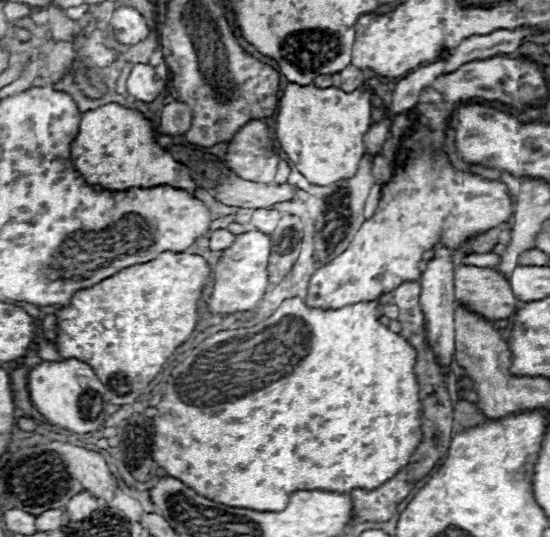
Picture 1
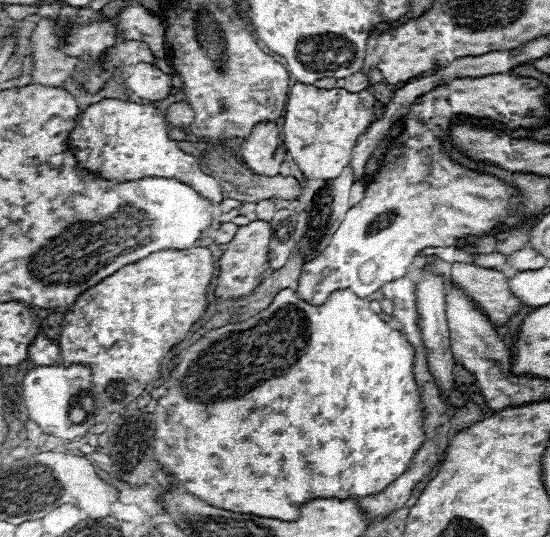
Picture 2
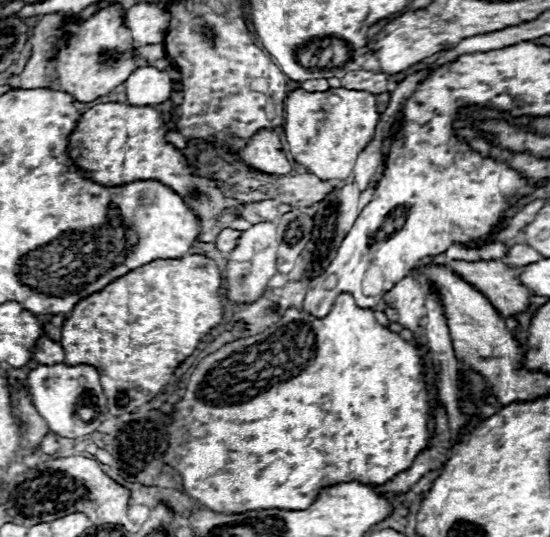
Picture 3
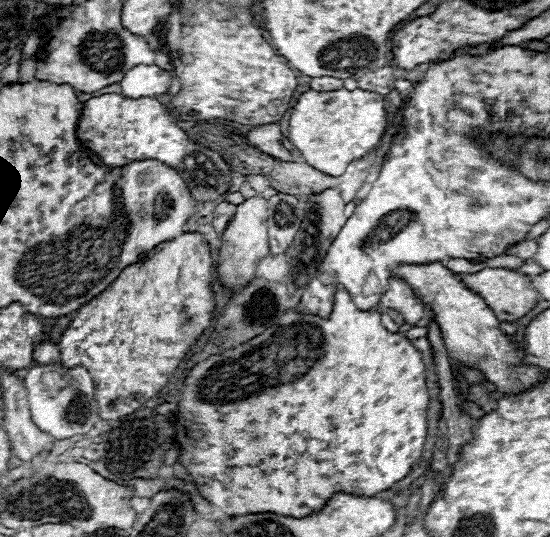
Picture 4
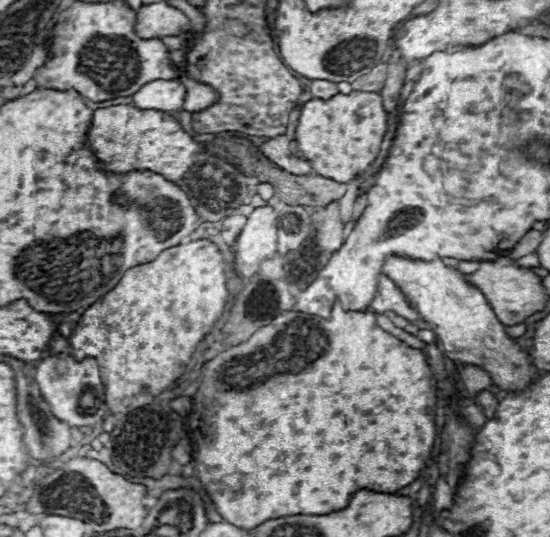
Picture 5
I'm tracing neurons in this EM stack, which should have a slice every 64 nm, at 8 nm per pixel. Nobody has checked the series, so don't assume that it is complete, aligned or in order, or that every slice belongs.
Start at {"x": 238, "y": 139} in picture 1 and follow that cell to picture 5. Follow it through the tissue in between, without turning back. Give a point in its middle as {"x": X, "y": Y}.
{"x": 276, "y": 150}

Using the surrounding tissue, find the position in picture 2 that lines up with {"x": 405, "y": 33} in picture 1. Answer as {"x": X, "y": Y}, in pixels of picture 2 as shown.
{"x": 406, "y": 48}

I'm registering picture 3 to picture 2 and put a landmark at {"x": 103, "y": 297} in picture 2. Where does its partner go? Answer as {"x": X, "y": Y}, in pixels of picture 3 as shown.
{"x": 102, "y": 302}

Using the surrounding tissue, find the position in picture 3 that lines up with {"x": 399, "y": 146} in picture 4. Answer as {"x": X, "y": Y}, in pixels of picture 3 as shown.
{"x": 399, "y": 140}

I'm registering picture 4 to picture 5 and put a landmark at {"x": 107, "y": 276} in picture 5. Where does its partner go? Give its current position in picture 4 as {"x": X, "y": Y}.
{"x": 103, "y": 278}

